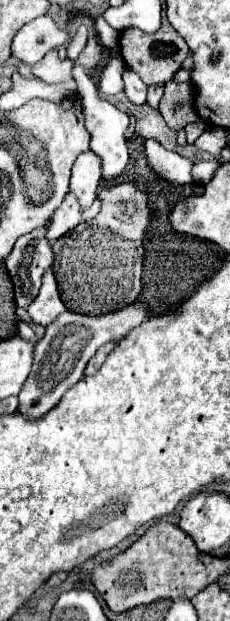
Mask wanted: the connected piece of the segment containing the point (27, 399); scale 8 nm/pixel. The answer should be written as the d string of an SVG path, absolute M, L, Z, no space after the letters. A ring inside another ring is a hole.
M135 301L119 311L111 311L97 317L73 311L61 313L47 327L45 337L35 345L33 367L19 393L19 411L27 417L41 417L49 409L53 409L63 397L63 393L69 391L83 377L87 361L95 355L95 351L101 345L109 341L121 341L129 333L129 329L141 325L145 319L147 319L147 305L141 301Z

